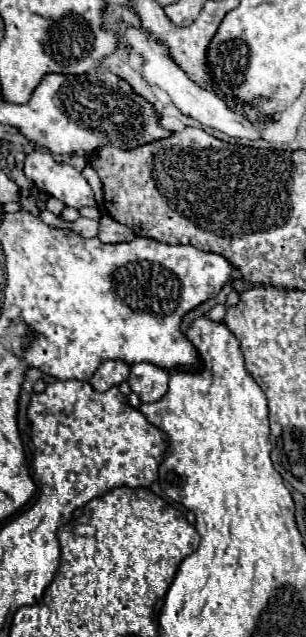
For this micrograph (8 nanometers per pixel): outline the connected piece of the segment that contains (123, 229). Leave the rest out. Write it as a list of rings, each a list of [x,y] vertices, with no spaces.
[[[105,215],[99,219],[99,239],[103,243],[123,243],[123,241],[131,241],[135,237],[135,233],[127,227],[117,223],[113,217]]]

